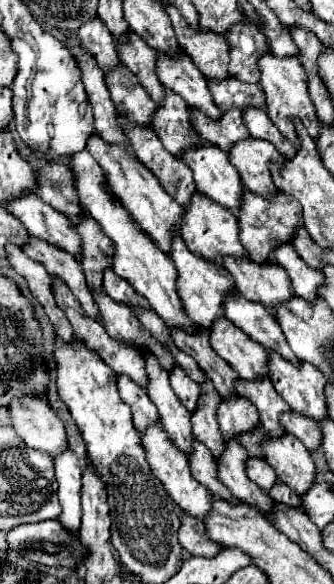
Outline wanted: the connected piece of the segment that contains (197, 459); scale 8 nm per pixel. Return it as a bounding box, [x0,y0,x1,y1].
[189,440,239,504]

